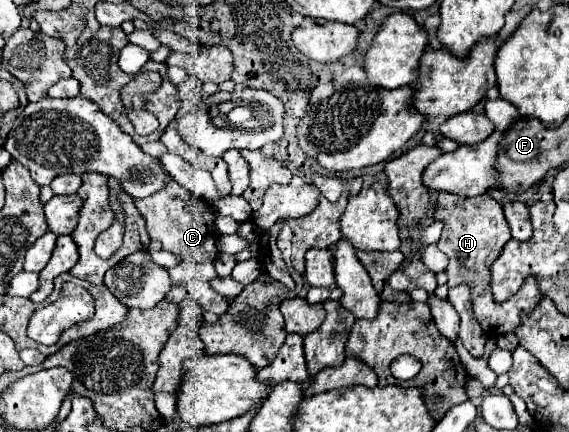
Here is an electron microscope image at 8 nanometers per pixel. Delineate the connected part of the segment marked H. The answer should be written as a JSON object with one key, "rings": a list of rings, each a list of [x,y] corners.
{"rings":[[[440,192],[436,200],[436,218],[444,220],[442,238],[438,240],[438,248],[448,256],[450,264],[446,268],[448,286],[456,286],[460,282],[468,282],[472,286],[472,306],[476,320],[482,330],[490,338],[498,338],[502,334],[514,332],[522,326],[522,314],[530,314],[534,306],[540,304],[542,294],[537,280],[529,276],[520,290],[506,302],[496,304],[490,292],[490,266],[494,258],[500,256],[504,244],[510,240],[510,226],[504,220],[504,212],[500,202],[492,196],[482,194],[476,198],[462,198],[448,192]]]}

